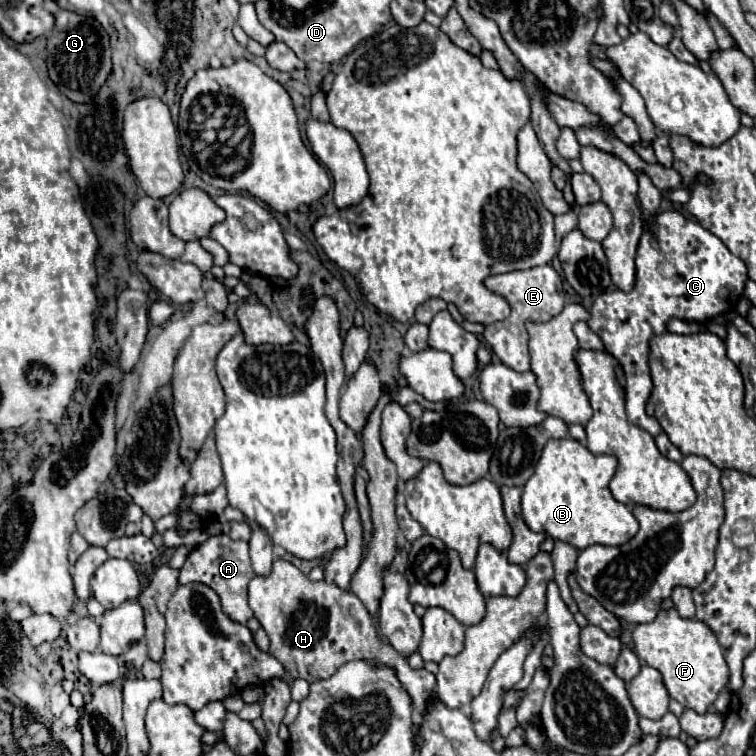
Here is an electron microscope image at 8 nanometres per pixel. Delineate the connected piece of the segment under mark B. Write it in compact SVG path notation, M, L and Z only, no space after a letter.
M572 437L550 439L542 451L534 475L526 481L522 493L522 517L532 531L550 535L576 549L590 545L618 547L638 533L638 521L632 511L616 501L608 489L618 459L614 455L594 455Z

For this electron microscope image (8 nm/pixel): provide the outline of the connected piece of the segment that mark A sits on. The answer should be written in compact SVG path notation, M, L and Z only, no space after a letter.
M214 535L206 539L202 545L192 549L188 555L186 563L180 569L180 585L186 585L190 581L204 583L212 587L220 601L222 601L222 611L236 623L246 623L252 617L252 609L248 607L246 601L246 591L248 591L248 581L252 579L254 569L250 565L250 555L248 555L248 543L246 541L232 541L228 535Z

